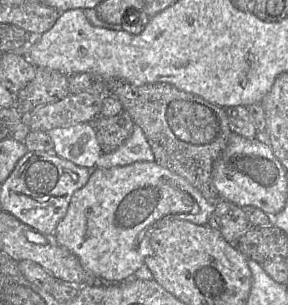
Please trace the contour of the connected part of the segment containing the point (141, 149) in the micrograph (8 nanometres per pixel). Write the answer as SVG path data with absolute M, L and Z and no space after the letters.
M134 124L132 134L114 151L102 153L96 166L110 168L140 161L154 162L155 157L143 130Z

